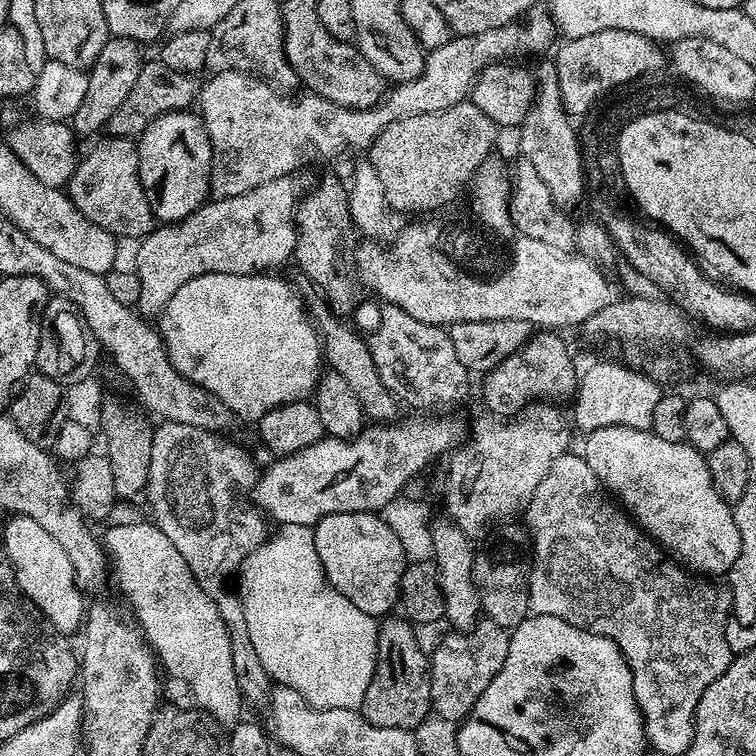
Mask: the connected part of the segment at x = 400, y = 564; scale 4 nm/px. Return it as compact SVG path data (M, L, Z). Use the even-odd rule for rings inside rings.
M347 512L330 514L322 518L312 528L314 549L325 571L330 585L334 586L342 597L348 598L363 613L375 618L389 615L392 607L396 608L400 599L400 579L406 565L405 552L397 534L390 530L380 514L375 512Z

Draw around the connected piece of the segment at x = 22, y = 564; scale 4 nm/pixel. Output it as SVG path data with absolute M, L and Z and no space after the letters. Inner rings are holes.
M15 514L7 517L4 524L4 544L2 551L8 555L20 591L38 610L54 625L59 632L72 634L84 623L86 600L74 578L74 566L70 566L70 558L66 558L66 550L34 522L34 518L26 518Z

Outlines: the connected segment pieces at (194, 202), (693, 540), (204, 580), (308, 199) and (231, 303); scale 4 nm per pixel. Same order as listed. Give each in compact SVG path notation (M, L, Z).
M195 111L164 112L154 118L140 133L138 147L140 181L157 221L174 224L185 220L206 203L210 196L212 143L203 119Z
M602 426L587 433L583 439L582 455L590 470L594 470L600 483L623 505L629 517L635 520L667 555L693 573L703 574L708 578L720 578L723 572L724 575L731 573L742 550L742 538L738 534L733 509L716 492L705 453L684 440L670 442L666 438L658 438L658 434L647 428L630 426Z
M161 421L152 433L150 473L144 492L153 523L185 558L225 623L231 651L240 654L249 647L244 607L239 595L227 590L226 582L265 539L266 520L258 508L234 496L238 486L248 488L256 483L258 468L242 447L220 437L200 427Z
M324 176L312 188L312 193L301 195L296 206L296 251L294 264L304 271L304 276L321 292L323 303L337 316L348 318L360 300L361 289L351 275L339 268L340 247L348 235L353 235L352 219L348 209L348 188L340 185L336 176Z
M202 274L198 278L190 278L170 297L163 311L158 317L158 333L164 341L165 350L168 352L168 360L173 364L178 375L184 376L192 384L201 387L218 398L229 409L233 417L241 416L244 420L259 422L262 414L279 406L289 404L295 400L302 400L313 395L316 383L322 375L322 349L320 346L320 333L316 325L310 319L306 311L306 304L300 301L300 296L284 280L279 280L276 274L253 274L243 276L242 274Z

